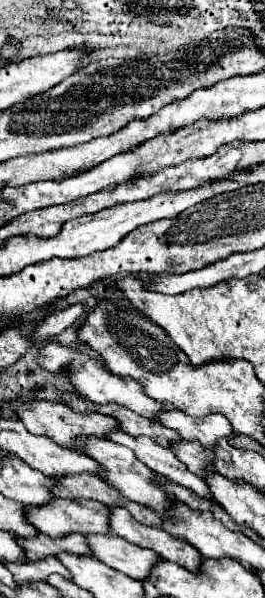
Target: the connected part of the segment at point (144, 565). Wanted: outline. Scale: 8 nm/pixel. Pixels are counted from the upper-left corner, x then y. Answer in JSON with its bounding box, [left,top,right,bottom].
[87,534,161,582]

